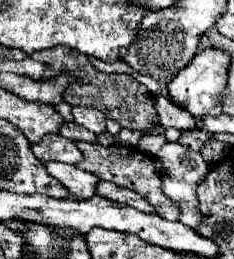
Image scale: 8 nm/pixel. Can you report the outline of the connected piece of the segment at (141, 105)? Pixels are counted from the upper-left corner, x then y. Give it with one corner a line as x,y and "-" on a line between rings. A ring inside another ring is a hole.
53,47
35,51
30,56
32,59
47,63
43,79
53,79
57,73
69,73
73,75
75,81
69,83
69,89
65,89
63,101
69,105
85,105
85,107
95,107
105,113
105,117
117,121
121,127
133,129
133,131
151,131
159,127
159,115
153,107
153,95
145,85
141,85
137,79
125,73
101,73
97,67
91,65
87,55
77,53
75,49
69,47

